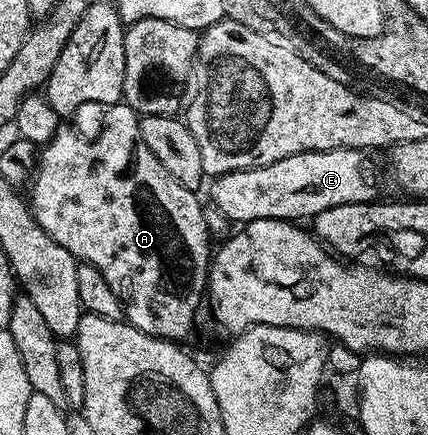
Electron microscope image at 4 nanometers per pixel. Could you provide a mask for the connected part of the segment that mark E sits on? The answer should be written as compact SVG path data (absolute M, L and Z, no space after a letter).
M331 149L290 155L266 167L227 173L211 182L211 204L232 223L267 217L296 223L301 220L299 217L314 219L322 211L342 203L375 201L376 165L368 157L371 156L362 149Z

